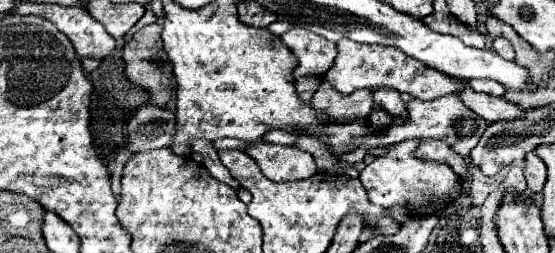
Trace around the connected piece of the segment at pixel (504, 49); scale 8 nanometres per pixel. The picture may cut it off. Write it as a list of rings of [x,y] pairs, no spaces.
[[[495,38],[493,40],[493,50],[505,58],[505,60],[513,60],[515,58],[515,50],[511,46],[511,42],[507,42],[507,38]]]

